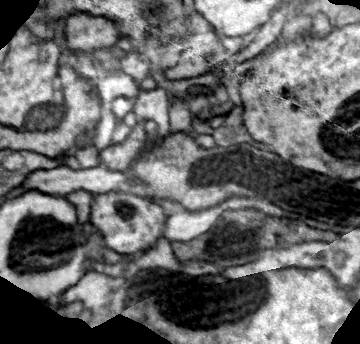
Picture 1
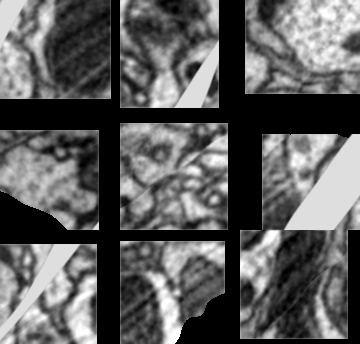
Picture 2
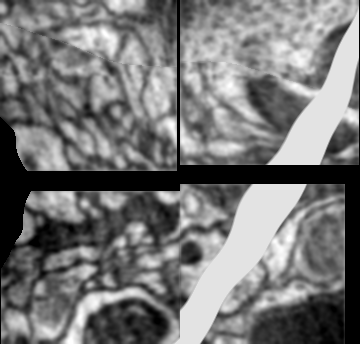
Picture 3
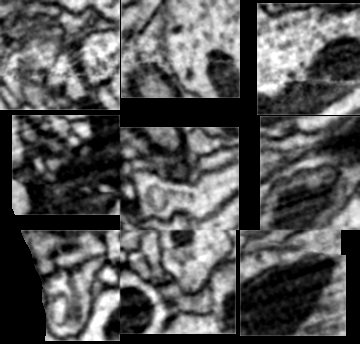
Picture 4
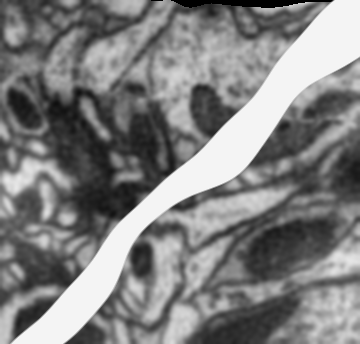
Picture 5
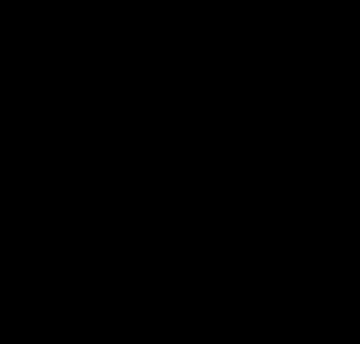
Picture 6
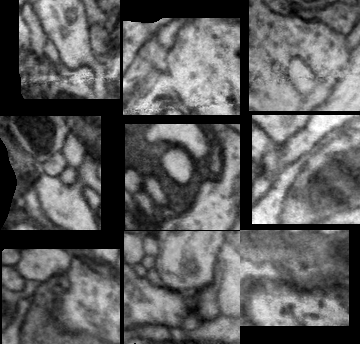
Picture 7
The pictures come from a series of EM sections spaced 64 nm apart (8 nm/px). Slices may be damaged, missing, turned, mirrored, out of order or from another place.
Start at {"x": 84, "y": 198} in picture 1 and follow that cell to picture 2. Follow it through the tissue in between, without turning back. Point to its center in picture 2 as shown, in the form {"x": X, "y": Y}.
{"x": 81, "y": 263}

